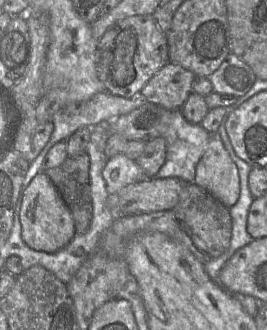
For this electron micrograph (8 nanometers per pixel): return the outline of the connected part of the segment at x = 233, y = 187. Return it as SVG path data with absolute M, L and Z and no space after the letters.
M210 133L210 142L196 166L194 183L230 208L240 196L238 168L224 147L220 135Z

